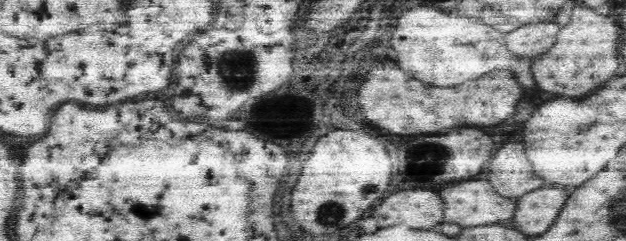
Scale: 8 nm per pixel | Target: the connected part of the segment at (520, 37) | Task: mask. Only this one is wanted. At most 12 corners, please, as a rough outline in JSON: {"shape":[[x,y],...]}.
{"shape":[[525,24],[503,37],[516,57],[538,57],[560,27]]}

